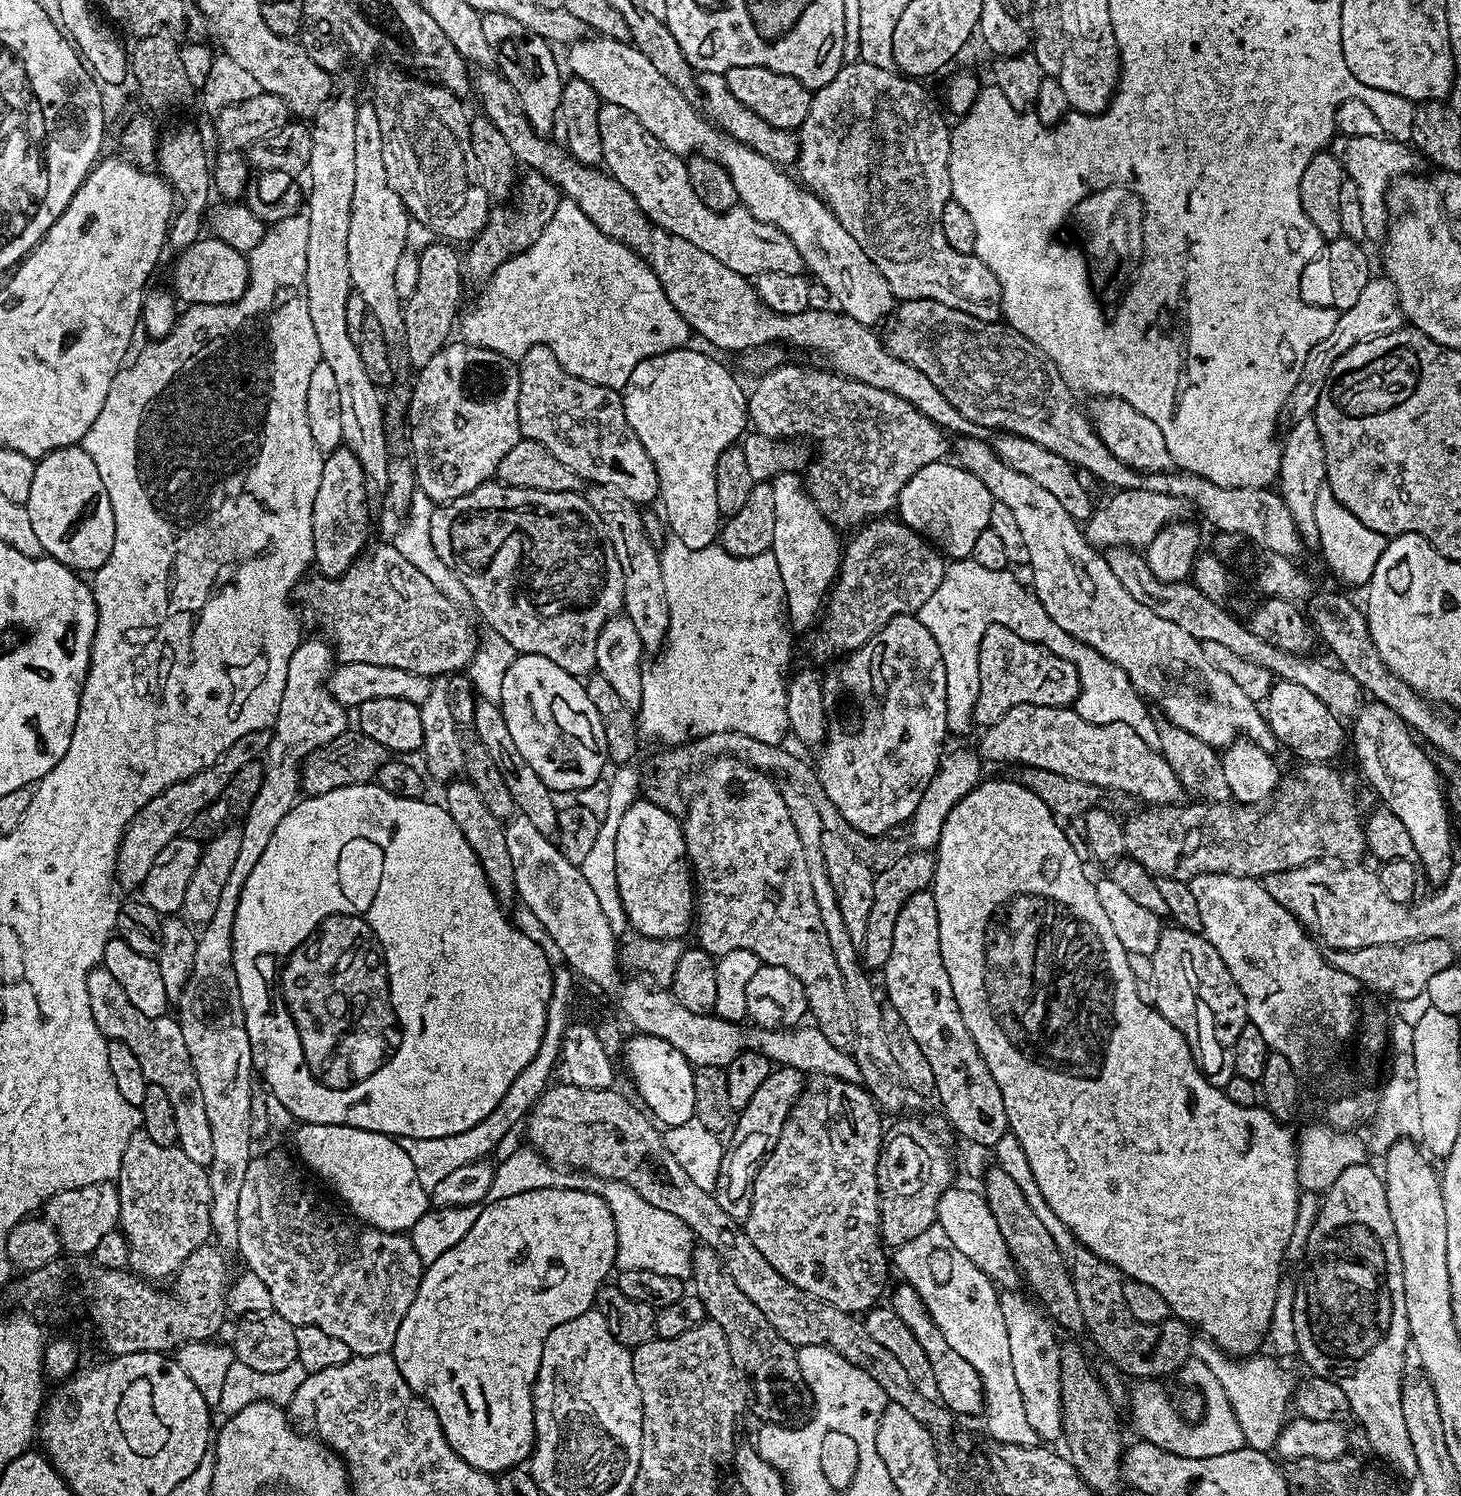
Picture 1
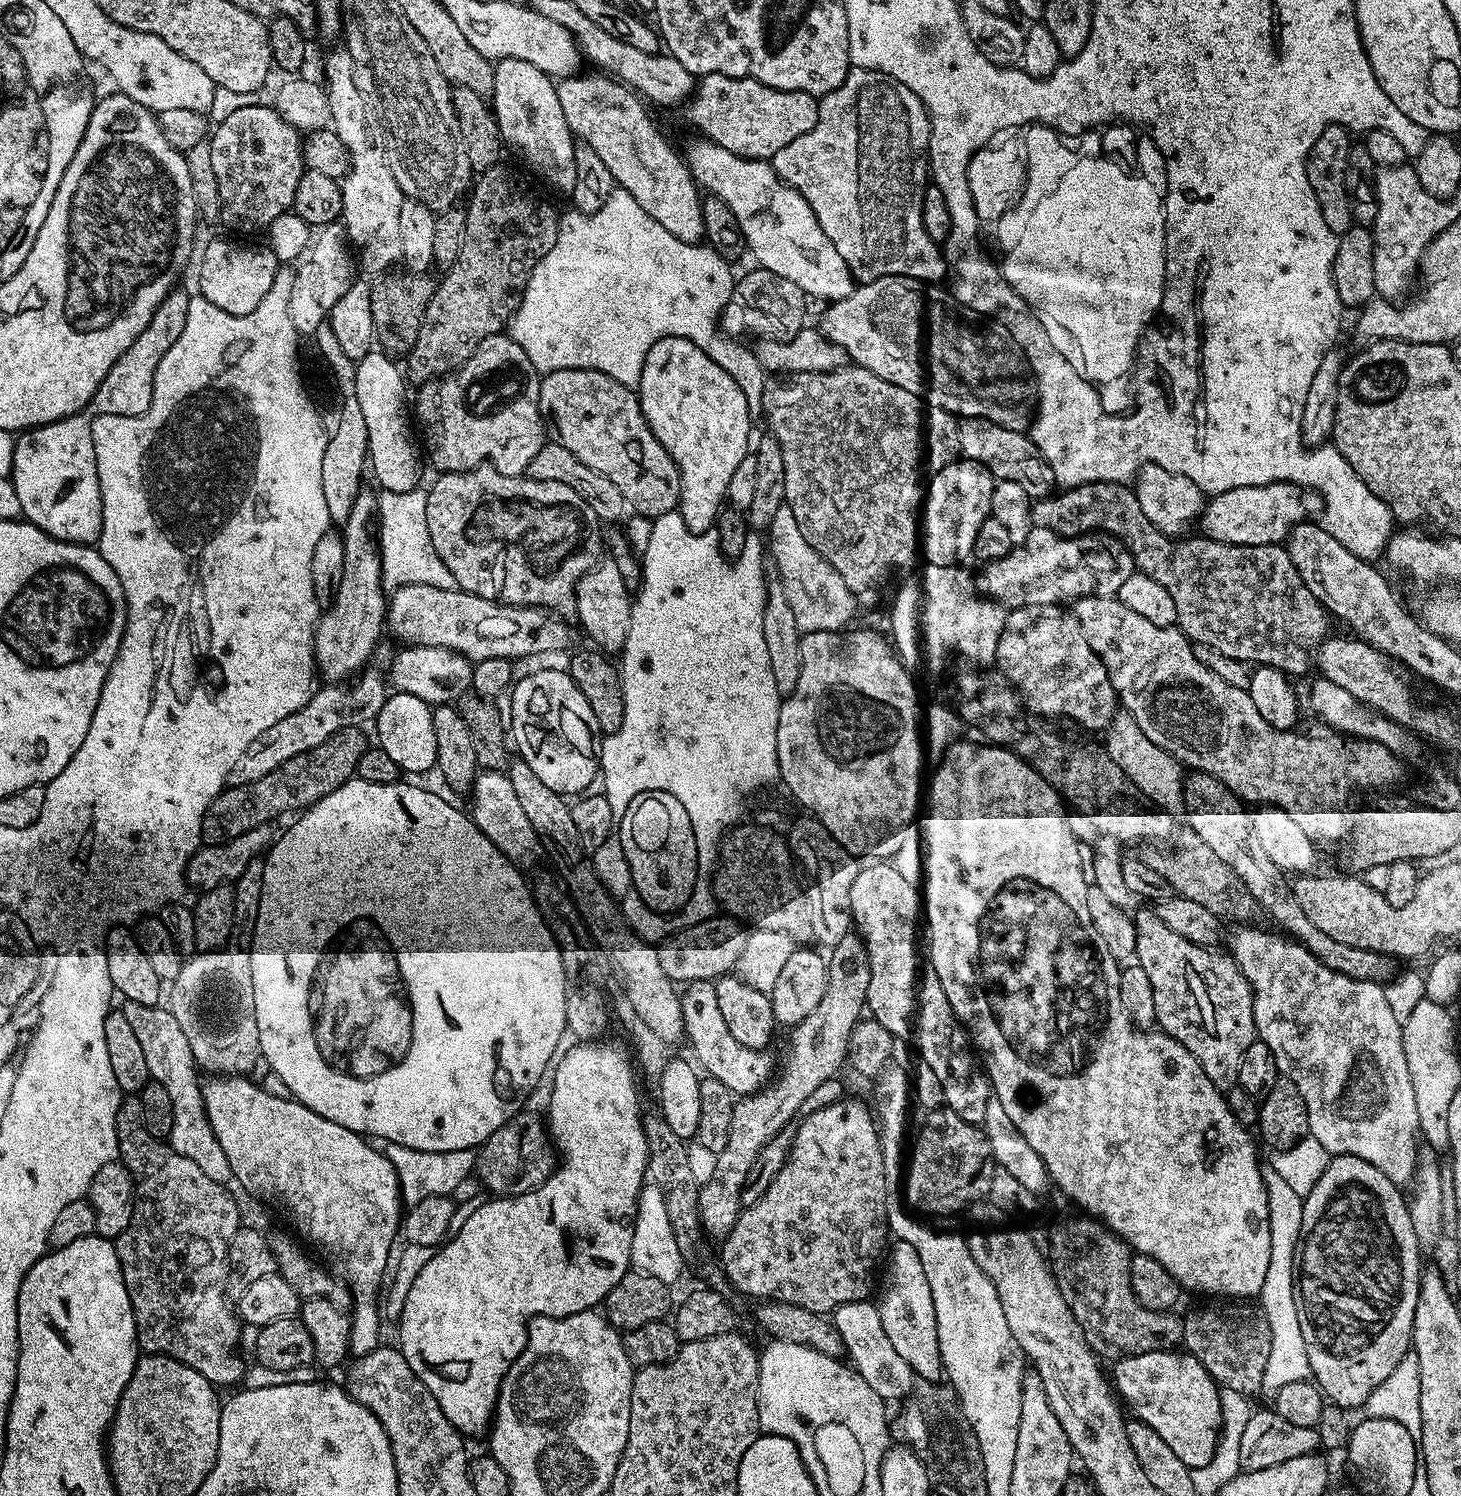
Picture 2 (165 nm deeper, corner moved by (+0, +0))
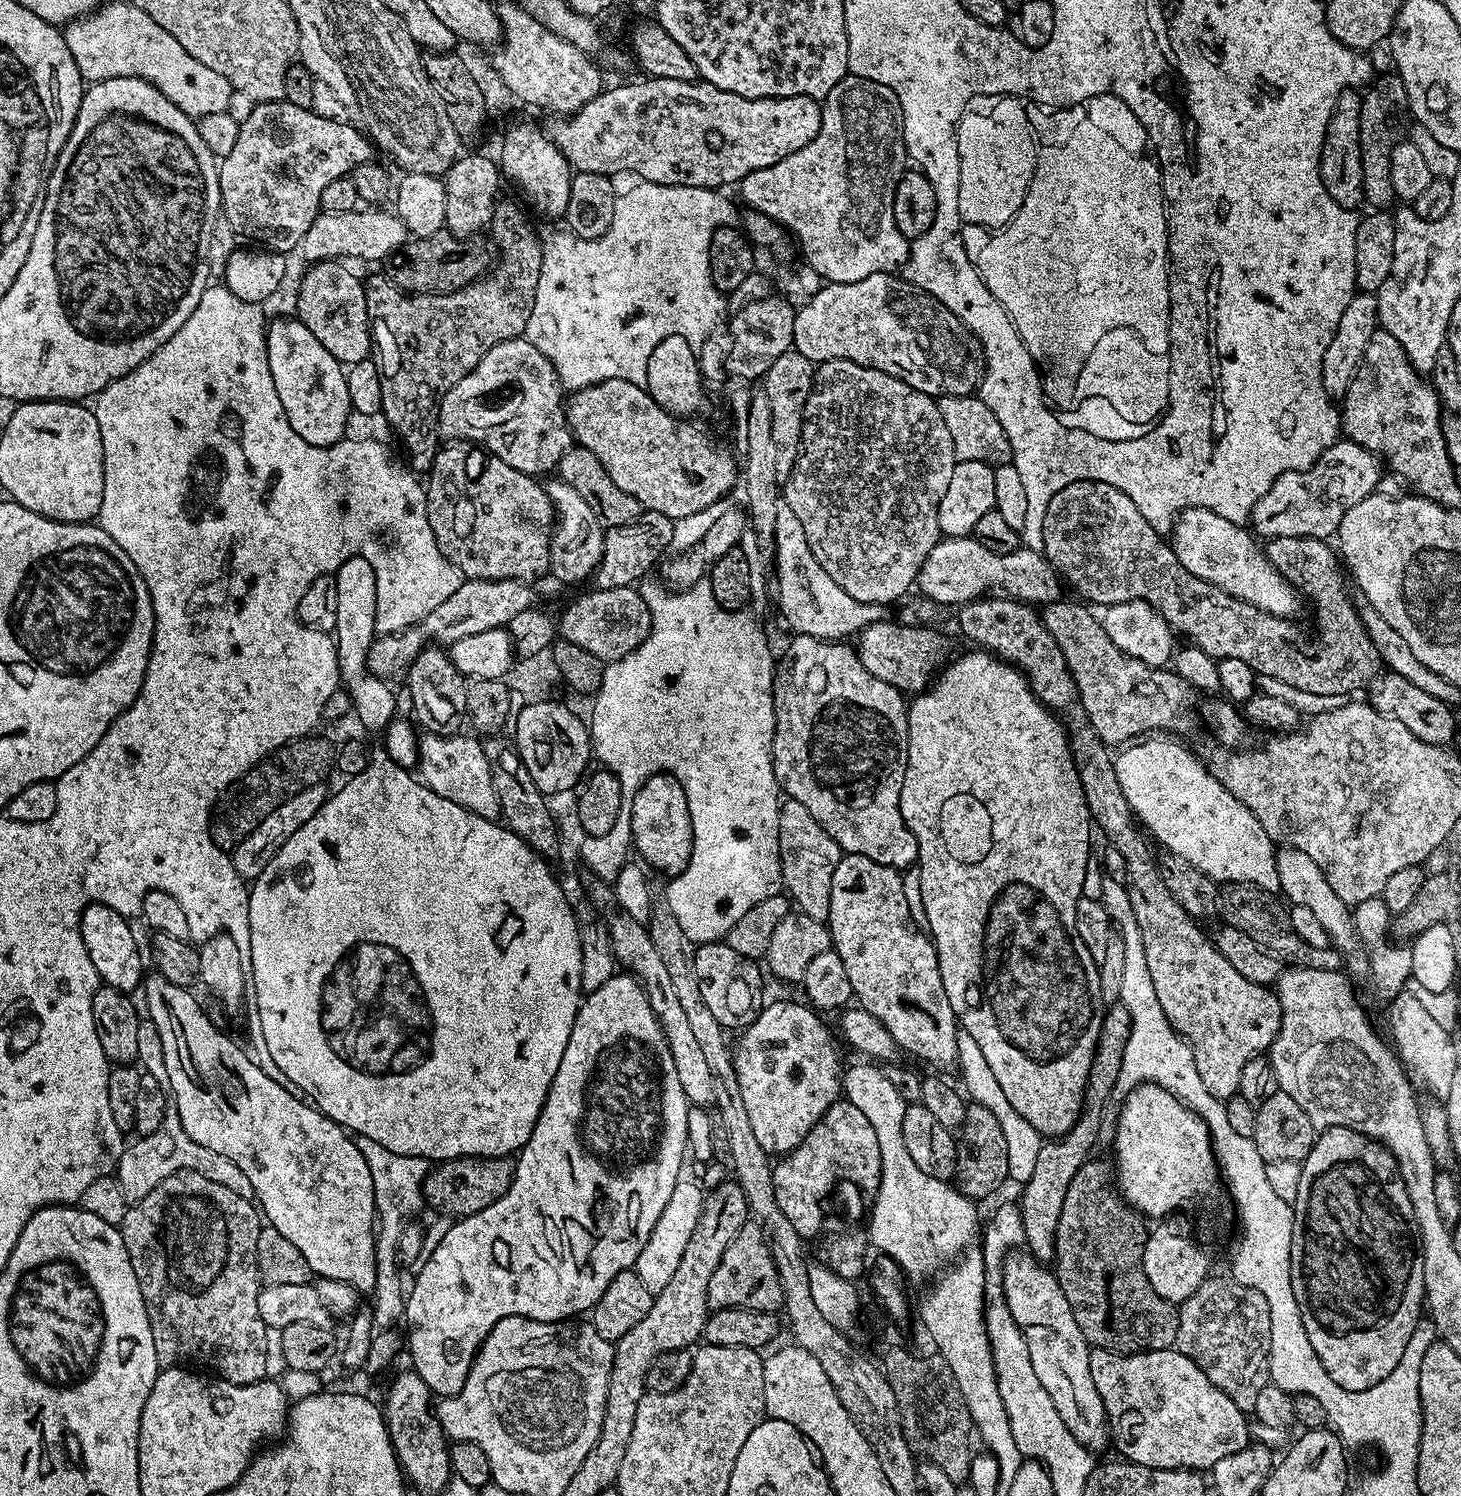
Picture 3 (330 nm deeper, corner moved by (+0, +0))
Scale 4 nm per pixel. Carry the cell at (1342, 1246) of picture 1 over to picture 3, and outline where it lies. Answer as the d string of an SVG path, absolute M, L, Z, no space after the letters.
M1325 1128L1317 1135L1309 1156L1301 1163L1301 1182L1298 1183L1297 1200L1292 1204L1294 1218L1294 1234L1290 1242L1290 1278L1294 1286L1294 1298L1298 1298L1298 1310L1302 1314L1302 1326L1306 1326L1306 1338L1310 1338L1310 1346L1314 1346L1314 1354L1326 1366L1326 1374L1351 1392L1366 1390L1378 1382L1385 1380L1398 1366L1402 1354L1406 1354L1406 1346L1414 1334L1414 1326L1422 1319L1425 1307L1424 1279L1422 1278L1422 1242L1420 1227L1414 1218L1414 1202L1410 1202L1410 1194L1406 1192L1406 1182L1400 1173L1398 1162L1388 1153L1382 1144L1377 1144L1370 1137L1349 1128Z

